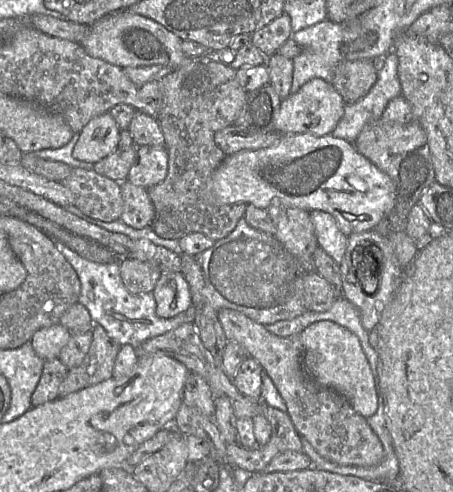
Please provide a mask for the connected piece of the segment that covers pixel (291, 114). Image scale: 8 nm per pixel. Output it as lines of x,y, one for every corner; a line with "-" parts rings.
313,78
300,89
281,100
274,128
285,134
311,134
325,136
331,134
343,116
345,103
335,88
327,81

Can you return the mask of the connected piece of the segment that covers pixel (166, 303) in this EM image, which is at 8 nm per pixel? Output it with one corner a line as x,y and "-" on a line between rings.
181,272
162,273
152,293
160,318
173,318
192,305
190,287

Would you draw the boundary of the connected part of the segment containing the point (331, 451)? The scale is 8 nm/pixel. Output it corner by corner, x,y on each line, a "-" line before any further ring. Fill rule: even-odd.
221,309
217,312
217,316
227,341
239,343
248,351
251,357
260,363
284,399
287,406
287,413
297,432
301,437
307,439
322,457
340,465
366,467
381,462
384,457
383,445
368,424
367,419
354,410
345,396
330,387
318,383
312,374
304,367
304,346
299,334
294,334
289,337
279,337
269,332
264,325
232,309

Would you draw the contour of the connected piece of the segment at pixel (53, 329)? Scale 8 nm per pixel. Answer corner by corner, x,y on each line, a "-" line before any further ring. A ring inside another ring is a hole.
60,323
38,330
32,337
32,347
43,361
58,358
59,353
68,343
70,332

